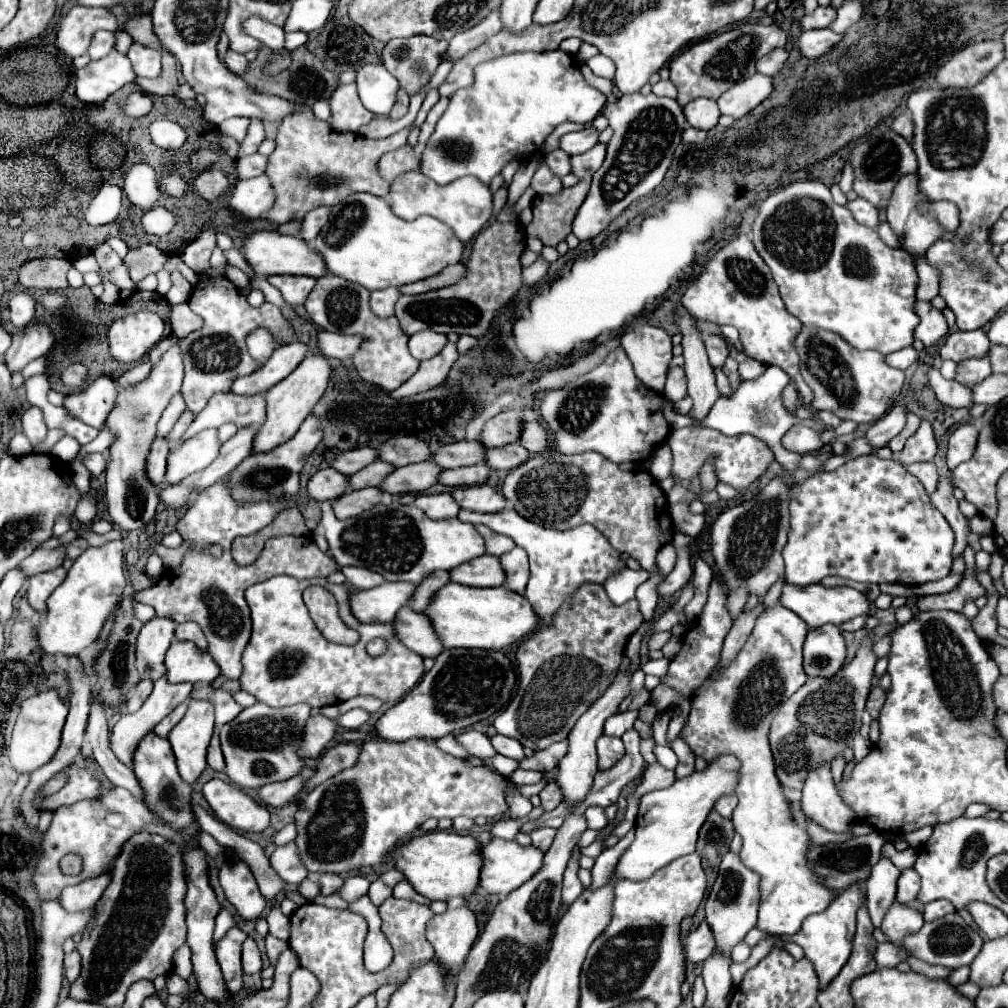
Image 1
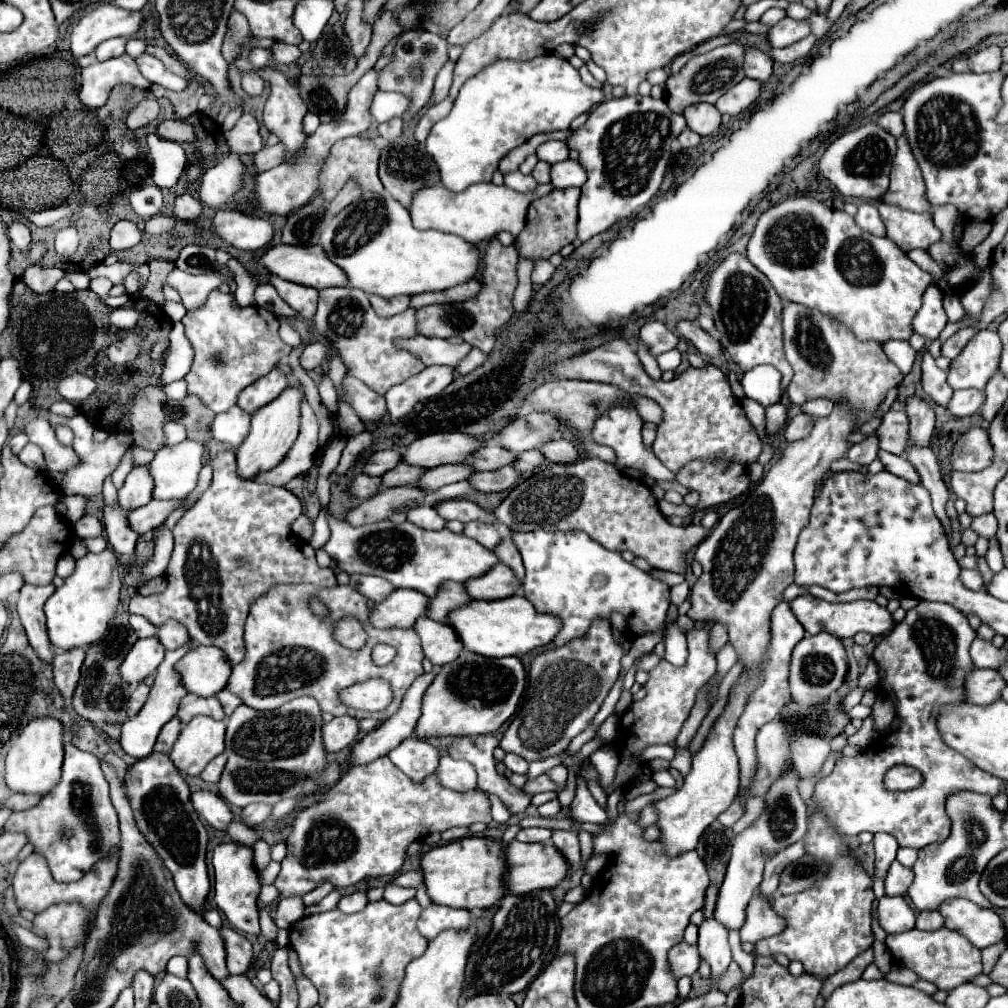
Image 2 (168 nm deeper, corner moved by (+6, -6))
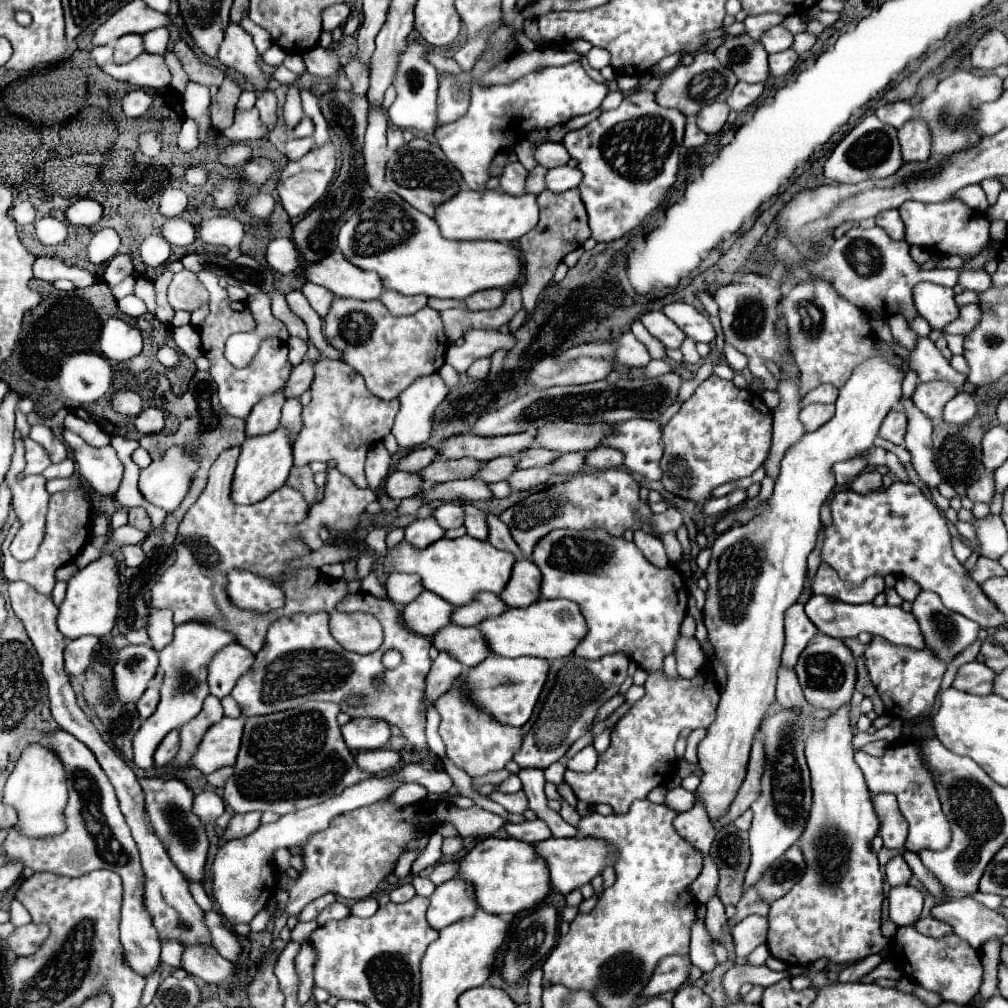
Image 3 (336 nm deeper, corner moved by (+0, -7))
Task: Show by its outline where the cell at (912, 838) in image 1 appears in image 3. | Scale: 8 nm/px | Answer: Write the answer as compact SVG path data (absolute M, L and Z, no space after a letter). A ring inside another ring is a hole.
M876 794L874 810L880 820L880 836L886 848L902 848L908 836L908 822L902 818L894 794Z

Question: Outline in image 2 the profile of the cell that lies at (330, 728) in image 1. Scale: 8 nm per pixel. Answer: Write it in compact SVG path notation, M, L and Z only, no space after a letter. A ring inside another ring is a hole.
M334 717L322 727L322 743L326 753L352 745L358 737L358 721L354 717Z

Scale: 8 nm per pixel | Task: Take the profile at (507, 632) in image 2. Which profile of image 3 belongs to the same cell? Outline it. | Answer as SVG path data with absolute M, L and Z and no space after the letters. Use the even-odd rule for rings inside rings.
M540 598L530 604L530 608L510 608L510 612L504 612L504 616L498 616L494 620L486 620L486 624L480 624L482 632L486 632L486 638L490 640L490 648L494 654L506 656L506 658L518 658L518 656L536 656L546 660L560 660L574 654L574 648L584 640L588 626L580 612L580 606L570 600L544 600Z

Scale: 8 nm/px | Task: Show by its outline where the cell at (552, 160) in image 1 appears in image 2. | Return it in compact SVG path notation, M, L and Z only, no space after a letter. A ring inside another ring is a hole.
M538 161L534 171L532 171L532 177L538 181L538 183L550 183L550 163L546 161Z

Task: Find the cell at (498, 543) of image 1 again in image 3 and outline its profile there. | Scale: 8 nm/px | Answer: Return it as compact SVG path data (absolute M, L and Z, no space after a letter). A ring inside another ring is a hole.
M464 502L462 508L464 508L464 526L466 526L468 536L478 538L478 540L486 540L488 538L486 514L468 502Z

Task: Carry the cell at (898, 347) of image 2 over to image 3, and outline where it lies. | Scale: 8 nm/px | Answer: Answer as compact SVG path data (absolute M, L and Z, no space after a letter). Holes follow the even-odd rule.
M890 316L888 324L890 324L890 330L892 330L892 336L900 342L900 346L904 346L906 350L910 350L914 346L914 340L918 340L918 334L914 334L908 328L906 318L904 316Z

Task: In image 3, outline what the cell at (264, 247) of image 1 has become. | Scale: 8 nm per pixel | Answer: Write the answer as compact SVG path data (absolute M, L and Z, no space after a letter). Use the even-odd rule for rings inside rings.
M334 250L326 260L306 266L310 282L320 284L342 298L378 300L384 292L384 284L376 272L362 270L348 262L340 250Z

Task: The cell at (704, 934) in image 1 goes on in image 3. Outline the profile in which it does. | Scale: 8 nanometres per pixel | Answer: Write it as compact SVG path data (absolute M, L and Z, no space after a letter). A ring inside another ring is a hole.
M668 956L662 958L652 974L652 978L644 984L640 996L658 996L668 990L678 990L690 972L690 958L686 956Z

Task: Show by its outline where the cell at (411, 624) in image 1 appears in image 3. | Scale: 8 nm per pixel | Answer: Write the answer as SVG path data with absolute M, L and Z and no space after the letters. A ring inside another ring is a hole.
M448 624L438 636L434 636L434 646L456 656L456 660L466 668L478 666L488 658L488 654L492 654L480 628L462 628L454 624Z

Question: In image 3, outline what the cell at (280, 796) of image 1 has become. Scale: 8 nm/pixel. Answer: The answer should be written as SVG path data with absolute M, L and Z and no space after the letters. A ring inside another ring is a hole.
M248 812L248 814L234 814L226 830L222 832L222 840L236 840L244 838L250 832L254 832L260 826L260 812Z

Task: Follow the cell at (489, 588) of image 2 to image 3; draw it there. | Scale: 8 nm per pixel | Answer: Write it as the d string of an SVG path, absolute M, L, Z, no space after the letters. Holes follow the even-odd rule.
M518 560L506 590L500 594L510 608L526 608L540 598L542 572L532 560Z

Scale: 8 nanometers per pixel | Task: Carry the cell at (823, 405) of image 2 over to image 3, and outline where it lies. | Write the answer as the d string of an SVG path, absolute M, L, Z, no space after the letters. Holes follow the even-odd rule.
M822 384L810 390L810 394L804 396L804 406L810 402L822 402L822 404L832 404L838 398L838 388L832 384Z

